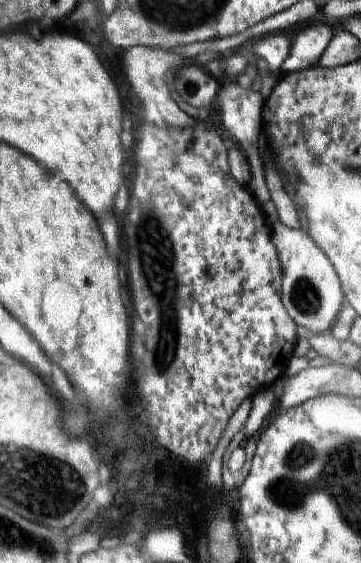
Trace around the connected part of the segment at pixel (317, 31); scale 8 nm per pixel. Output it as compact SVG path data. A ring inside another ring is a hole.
M321 20L299 32L291 40L291 52L280 66L280 73L297 72L317 65L322 52L325 52L335 33L333 24L327 24Z

